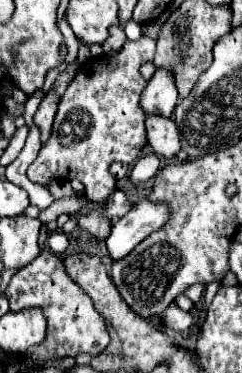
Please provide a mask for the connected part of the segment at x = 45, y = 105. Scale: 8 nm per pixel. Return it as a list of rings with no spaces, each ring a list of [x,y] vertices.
[[[49,89],[49,93],[43,97],[39,111],[35,113],[35,125],[41,131],[41,145],[47,143],[47,137],[51,137],[51,125],[57,113],[57,105],[59,105],[59,95],[55,93],[55,89]]]

